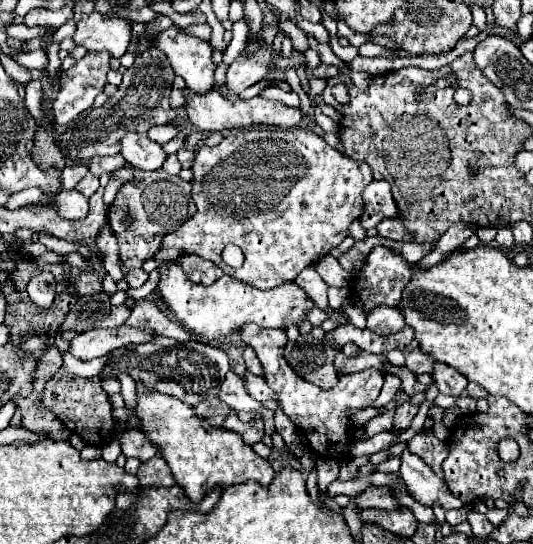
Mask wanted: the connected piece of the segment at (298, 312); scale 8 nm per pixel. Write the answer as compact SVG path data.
M177 264L161 266L161 272L163 276L157 286L157 292L169 306L171 316L177 322L181 322L187 330L191 330L197 338L207 342L229 336L231 332L239 330L245 322L255 322L261 328L281 328L281 330L287 330L289 326L301 326L303 320L309 316L311 308L315 306L307 292L303 292L295 282L287 282L271 290L259 290L233 276L223 276L213 286L207 288L191 284Z

